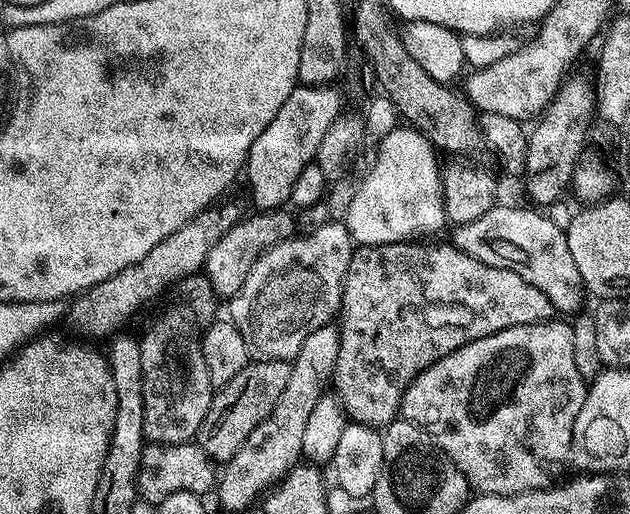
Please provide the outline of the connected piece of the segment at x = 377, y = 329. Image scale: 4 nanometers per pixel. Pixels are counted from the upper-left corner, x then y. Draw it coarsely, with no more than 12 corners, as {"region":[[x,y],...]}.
{"region":[[455,243],[361,245],[331,388],[357,425],[486,335],[551,321]]}

